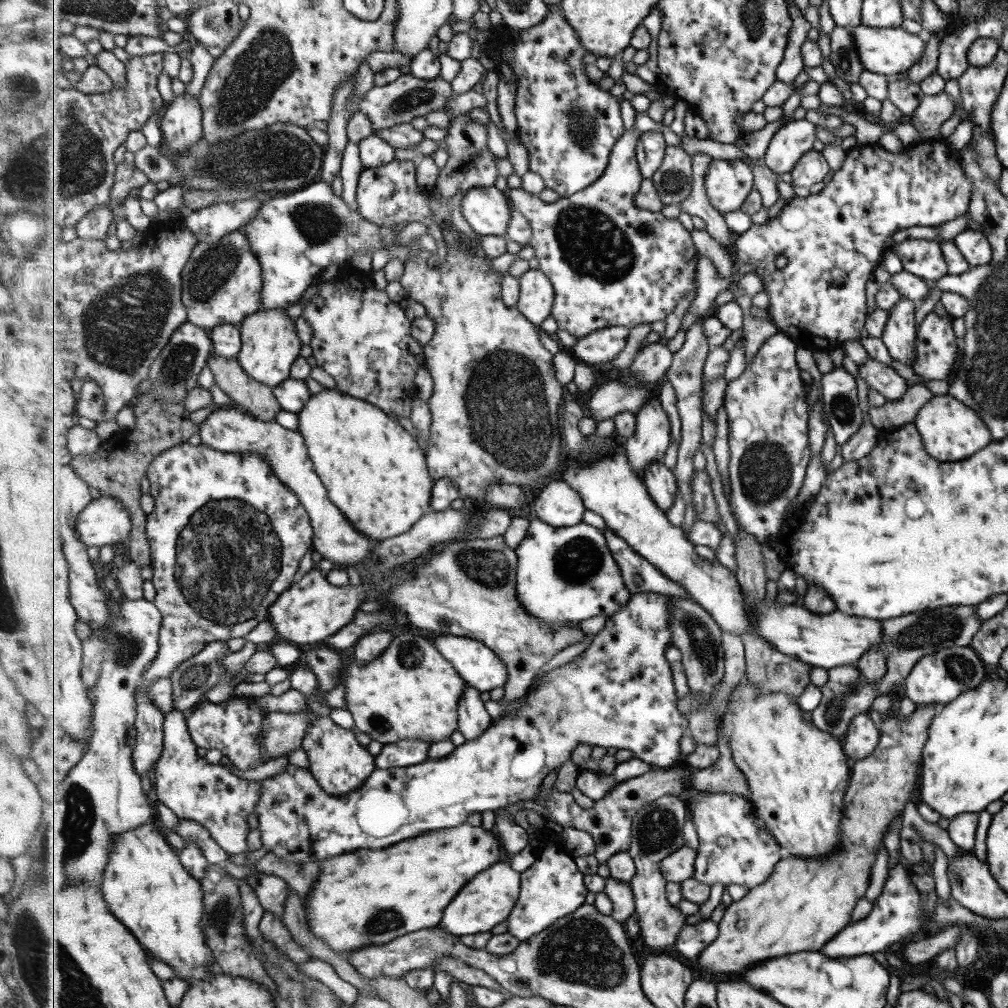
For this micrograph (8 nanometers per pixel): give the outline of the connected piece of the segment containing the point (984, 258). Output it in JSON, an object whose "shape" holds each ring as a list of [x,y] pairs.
{"shape":[[[967,228],[953,237],[951,242],[963,255],[969,267],[977,267],[990,262],[991,247],[982,232]]]}

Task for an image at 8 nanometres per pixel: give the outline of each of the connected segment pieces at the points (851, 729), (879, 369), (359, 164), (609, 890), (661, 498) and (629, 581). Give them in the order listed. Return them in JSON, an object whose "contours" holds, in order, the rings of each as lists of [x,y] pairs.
{"contours":[[[[868,712],[856,714],[847,725],[842,738],[843,750],[853,761],[869,757],[874,752],[879,731],[869,719]]],[[[870,357],[857,367],[857,374],[869,389],[876,390],[887,401],[899,400],[908,387],[906,380],[899,377],[891,367]]],[[[349,141],[342,160],[341,177],[344,180],[342,195],[353,210],[358,210],[359,208],[357,189],[360,174],[363,170],[363,162],[360,159],[360,145]]],[[[608,876],[604,893],[614,906],[613,918],[625,925],[627,918],[631,918],[636,913],[636,898],[630,882]]],[[[663,461],[653,462],[649,468],[645,468],[642,473],[646,482],[647,490],[650,491],[655,503],[657,503],[665,512],[673,506],[677,491],[679,491],[676,475],[669,470]]],[[[605,527],[603,531],[619,570],[624,576],[627,588],[632,594],[650,591],[685,597],[697,603],[678,582],[663,575],[655,565],[641,556],[611,527]]]]}

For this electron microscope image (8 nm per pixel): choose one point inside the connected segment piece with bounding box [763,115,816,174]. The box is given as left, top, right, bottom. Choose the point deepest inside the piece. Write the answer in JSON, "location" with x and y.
{"location":[788,147]}

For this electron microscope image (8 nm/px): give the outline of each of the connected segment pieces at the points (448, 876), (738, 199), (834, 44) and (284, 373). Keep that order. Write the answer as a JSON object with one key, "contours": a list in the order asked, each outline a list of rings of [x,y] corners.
{"contours":[[[[469,823],[459,828],[437,832],[431,830],[429,834],[409,838],[387,850],[359,850],[347,856],[341,854],[325,862],[321,878],[317,882],[317,896],[313,890],[311,900],[307,902],[311,930],[317,934],[315,938],[321,938],[333,952],[348,960],[351,953],[363,950],[365,946],[383,946],[411,932],[437,927],[443,920],[445,908],[453,902],[459,890],[479,872],[499,862],[501,856],[503,848],[493,831],[487,832],[482,826],[471,826]]],[[[715,159],[706,176],[706,187],[719,212],[739,211],[754,189],[754,167],[743,159]]],[[[836,26],[831,30],[829,62],[833,66],[835,77],[843,83],[858,83],[859,74],[864,69],[859,62],[852,39],[851,26]]],[[[259,309],[241,324],[243,346],[238,354],[241,366],[255,380],[275,388],[291,376],[292,366],[301,356],[301,340],[295,320],[287,316],[286,309]]]]}

